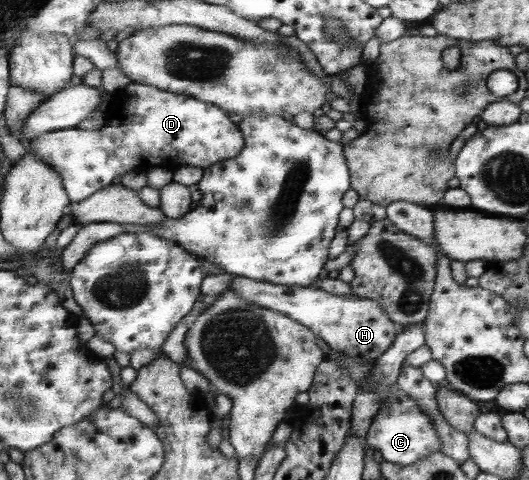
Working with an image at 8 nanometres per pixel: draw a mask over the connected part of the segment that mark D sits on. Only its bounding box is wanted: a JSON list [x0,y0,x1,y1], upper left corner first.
[27,81,244,203]

